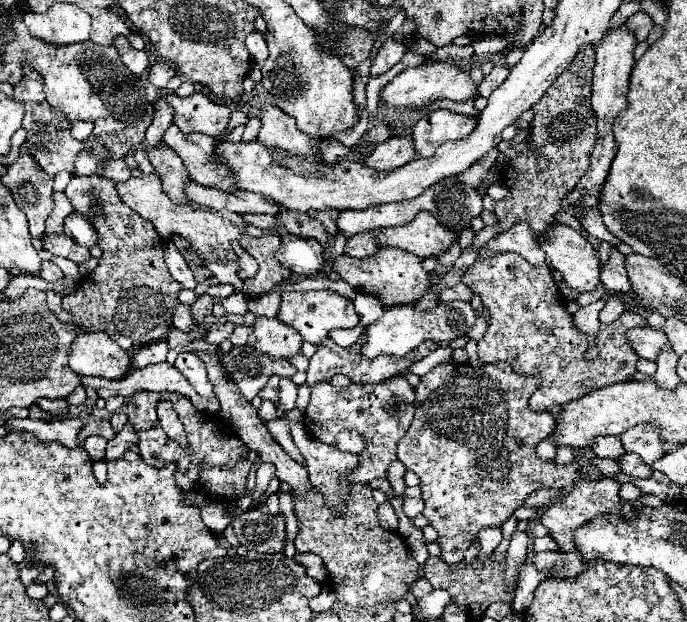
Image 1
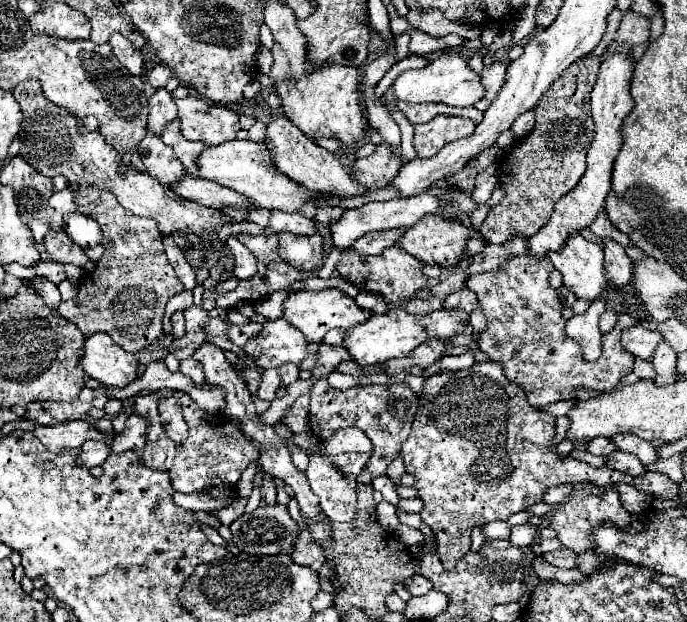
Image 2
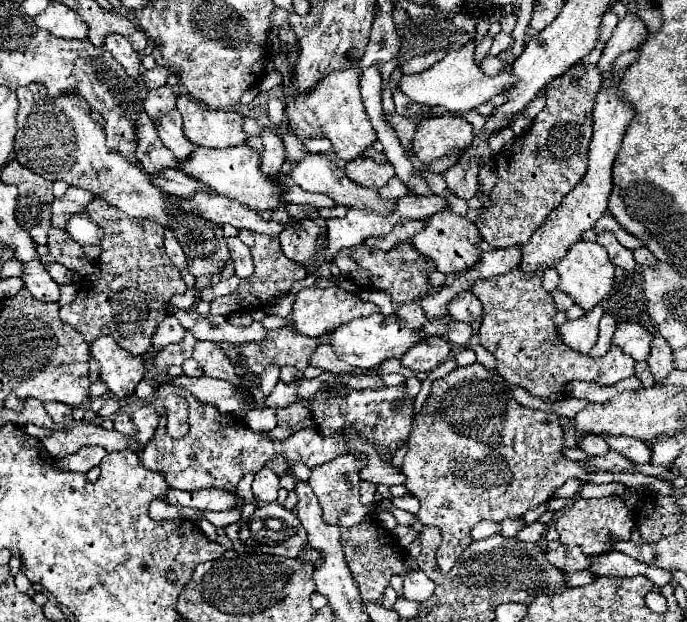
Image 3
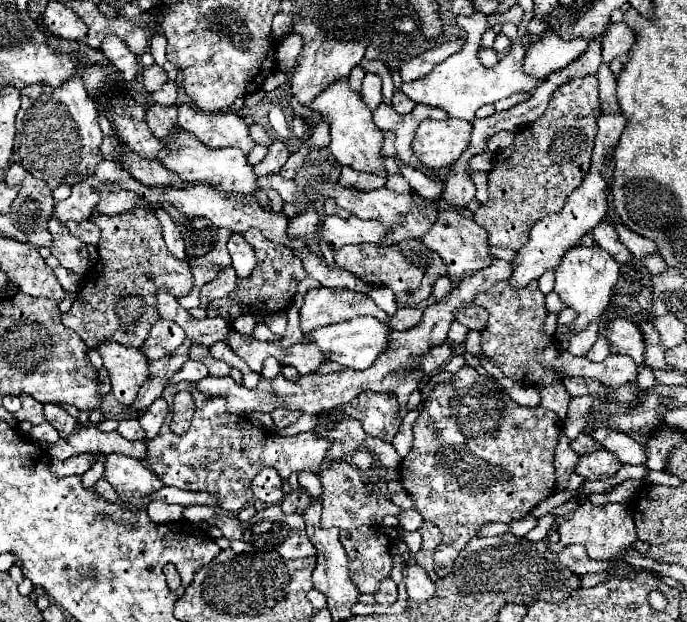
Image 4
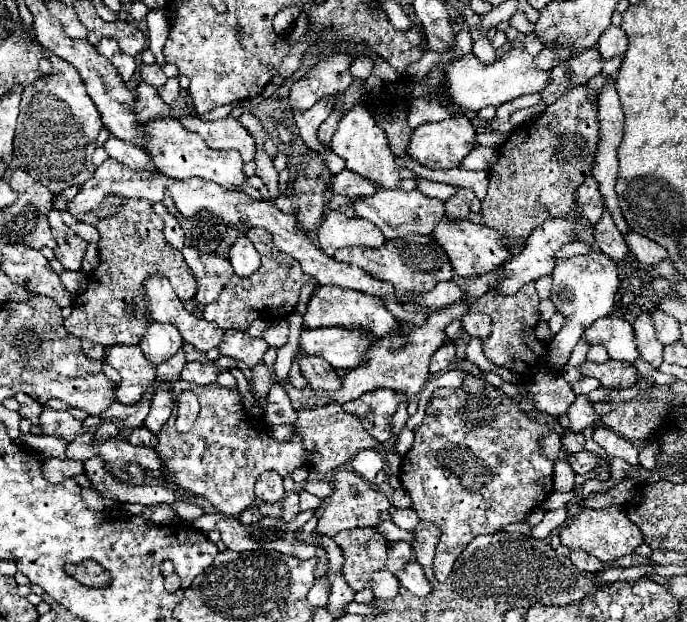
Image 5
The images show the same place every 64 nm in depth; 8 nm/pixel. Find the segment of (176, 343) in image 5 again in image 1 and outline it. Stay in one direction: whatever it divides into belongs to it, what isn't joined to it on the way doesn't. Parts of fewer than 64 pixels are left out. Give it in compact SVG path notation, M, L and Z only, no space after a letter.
M178 304L178 306L176 306L176 312L172 314L172 326L174 326L176 330L182 330L182 332L190 332L190 330L192 330L190 306L186 306L186 304Z

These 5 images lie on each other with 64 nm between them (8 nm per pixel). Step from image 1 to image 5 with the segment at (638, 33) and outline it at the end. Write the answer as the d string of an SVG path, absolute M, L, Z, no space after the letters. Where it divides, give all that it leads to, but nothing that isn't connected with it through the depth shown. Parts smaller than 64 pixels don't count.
M610 26L606 28L606 32L600 36L598 40L598 52L604 56L604 58L612 58L612 56L618 56L618 54L624 54L628 48L628 36L622 28L618 26Z

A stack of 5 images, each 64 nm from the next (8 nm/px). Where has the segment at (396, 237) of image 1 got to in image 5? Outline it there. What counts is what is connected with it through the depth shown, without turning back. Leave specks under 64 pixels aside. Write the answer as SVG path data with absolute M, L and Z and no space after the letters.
M444 218L436 226L432 236L444 248L448 258L452 260L454 272L462 278L474 278L474 276L492 272L496 266L504 264L510 258L510 248L502 242L504 236L500 232L496 232L494 228L488 228L488 226L482 226L482 224L474 224L470 220L450 222L448 218Z

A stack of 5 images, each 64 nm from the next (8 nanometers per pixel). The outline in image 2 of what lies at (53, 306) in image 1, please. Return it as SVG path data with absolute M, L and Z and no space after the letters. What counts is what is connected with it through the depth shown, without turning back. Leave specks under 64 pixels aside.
M30 278L30 286L32 286L32 290L36 290L42 296L42 300L46 302L46 306L58 308L58 304L60 304L60 292L58 292L56 284L52 284L50 280L44 280L44 278Z

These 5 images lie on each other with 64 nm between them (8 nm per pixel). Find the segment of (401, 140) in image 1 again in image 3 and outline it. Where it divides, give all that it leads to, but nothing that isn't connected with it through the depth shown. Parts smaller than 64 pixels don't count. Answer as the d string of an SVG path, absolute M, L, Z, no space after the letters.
M358 158L358 160L352 160L344 166L344 174L352 182L356 182L364 188L378 190L394 176L394 166L392 164L378 164L372 158Z

